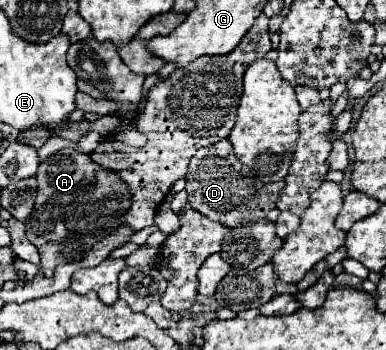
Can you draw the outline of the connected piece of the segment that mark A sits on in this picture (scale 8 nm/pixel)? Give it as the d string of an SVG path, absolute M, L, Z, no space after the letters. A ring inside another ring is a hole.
M63 148L57 154L49 156L45 162L41 162L35 178L39 182L37 200L31 216L25 220L25 232L29 242L35 244L41 254L41 270L45 276L51 276L57 264L81 260L91 250L93 244L97 244L101 238L105 238L119 226L119 222L123 220L123 214L131 206L131 192L119 180L119 176L115 172L103 170L99 164L91 162L89 156L73 148Z

